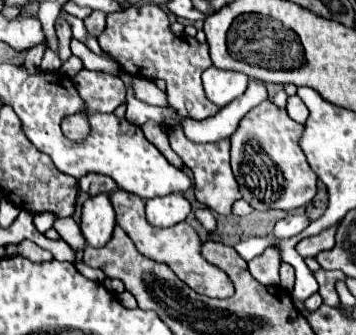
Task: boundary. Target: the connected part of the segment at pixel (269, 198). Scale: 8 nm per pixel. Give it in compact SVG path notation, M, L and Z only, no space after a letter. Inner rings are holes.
M269 99L251 109L231 135L231 167L239 183L241 197L255 209L297 209L307 205L317 191L317 175L307 165L305 153L299 149L303 125L293 121L287 109L277 107Z

